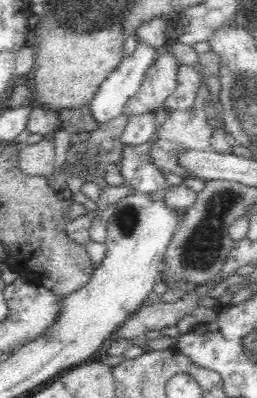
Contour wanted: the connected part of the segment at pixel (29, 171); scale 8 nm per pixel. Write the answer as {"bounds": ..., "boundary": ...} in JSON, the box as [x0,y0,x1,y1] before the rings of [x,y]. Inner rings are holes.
{"bounds":[19,135,55,176],"boundary":[[[52,135],[43,136],[43,139],[33,145],[23,144],[19,150],[19,168],[29,176],[51,175],[55,170],[55,144]]]}

